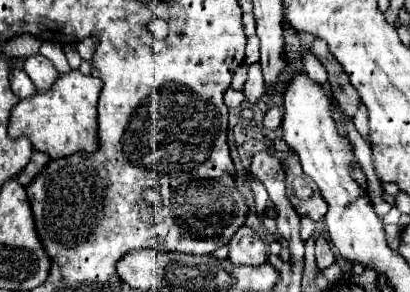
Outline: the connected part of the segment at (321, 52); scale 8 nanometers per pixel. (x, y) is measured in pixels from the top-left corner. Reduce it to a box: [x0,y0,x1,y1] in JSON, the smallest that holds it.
[312,37,360,117]

